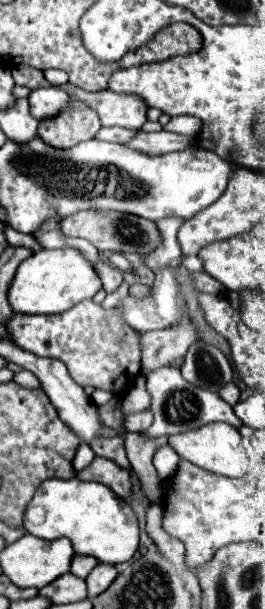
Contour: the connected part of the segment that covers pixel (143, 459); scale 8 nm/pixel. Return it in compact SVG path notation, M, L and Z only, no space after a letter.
M140 432L126 434L126 440L124 440L124 448L132 464L132 472L136 474L142 490L146 492L148 500L152 500L152 504L156 504L156 500L162 500L160 478L156 468L152 466L152 454L156 452L158 446L166 442L168 442L168 436L158 436L156 440L152 440L152 436L144 436Z

